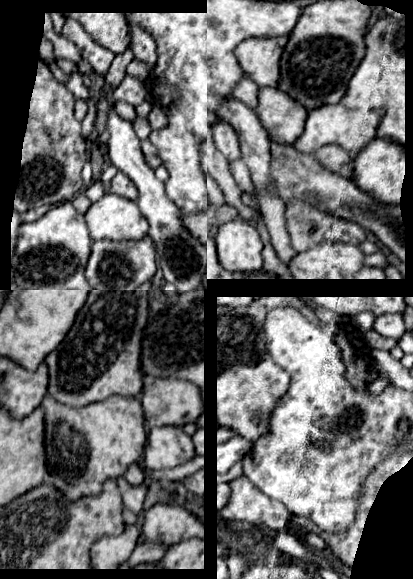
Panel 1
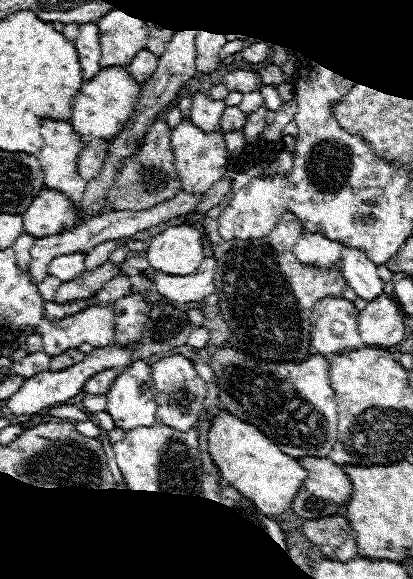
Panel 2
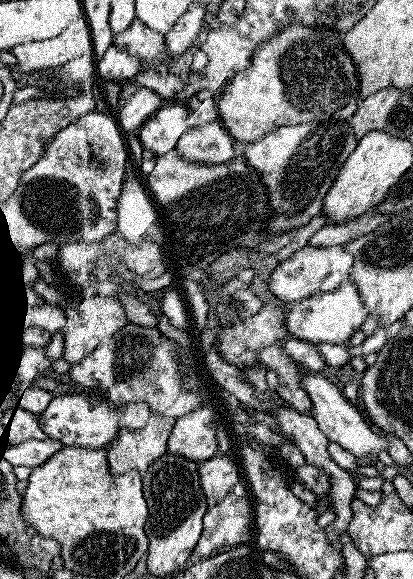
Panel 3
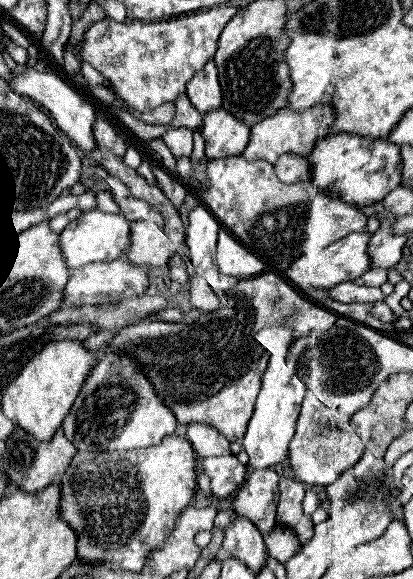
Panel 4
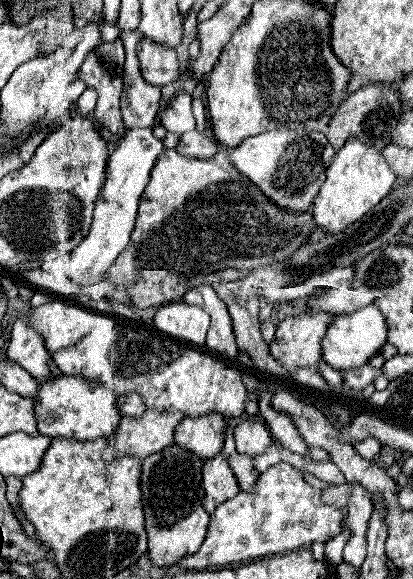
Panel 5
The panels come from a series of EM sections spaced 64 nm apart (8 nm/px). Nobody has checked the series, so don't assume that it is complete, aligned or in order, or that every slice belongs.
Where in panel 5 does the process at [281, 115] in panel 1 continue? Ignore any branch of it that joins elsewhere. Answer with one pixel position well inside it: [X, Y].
[204, 435]

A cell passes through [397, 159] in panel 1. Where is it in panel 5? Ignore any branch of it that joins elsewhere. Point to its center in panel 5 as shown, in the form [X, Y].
[67, 408]

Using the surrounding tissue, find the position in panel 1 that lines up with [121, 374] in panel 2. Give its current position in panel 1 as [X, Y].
[134, 210]

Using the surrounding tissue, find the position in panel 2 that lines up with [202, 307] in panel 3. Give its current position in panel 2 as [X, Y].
[178, 301]

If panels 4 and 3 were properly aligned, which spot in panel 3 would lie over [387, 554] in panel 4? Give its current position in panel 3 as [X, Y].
[34, 54]

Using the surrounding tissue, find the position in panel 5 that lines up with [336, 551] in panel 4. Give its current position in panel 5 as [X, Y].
[62, 51]

